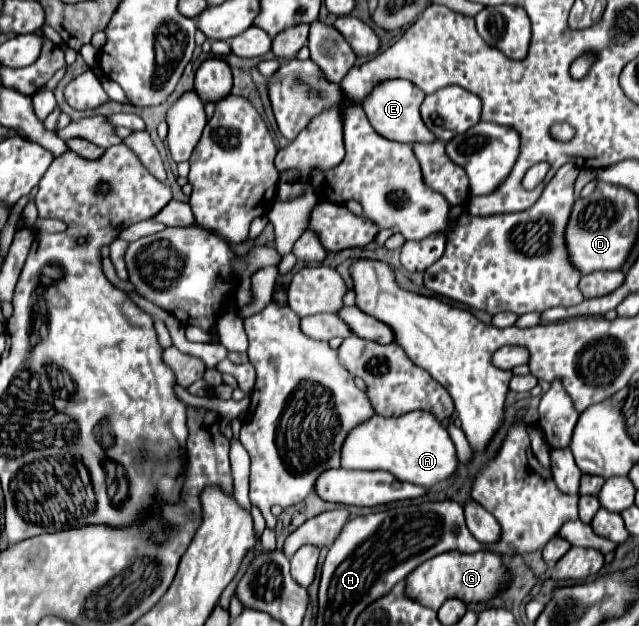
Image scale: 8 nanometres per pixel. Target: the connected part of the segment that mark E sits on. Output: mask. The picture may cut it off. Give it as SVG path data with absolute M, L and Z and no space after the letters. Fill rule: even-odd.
M395 78L395 80L385 80L379 82L369 96L363 102L363 110L371 122L371 126L375 128L375 132L379 132L381 136L389 138L389 140L397 140L397 142L433 142L433 134L429 132L429 128L421 122L421 102L425 98L425 92L415 86L409 80L403 78Z

